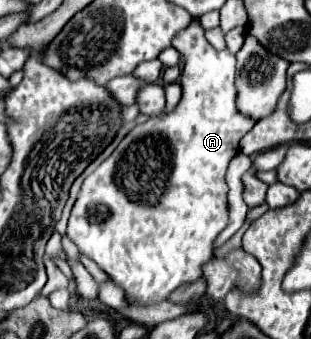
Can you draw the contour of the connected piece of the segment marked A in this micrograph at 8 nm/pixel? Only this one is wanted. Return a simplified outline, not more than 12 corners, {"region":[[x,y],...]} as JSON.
{"region":[[176,33],[174,111],[84,179],[66,233],[138,305],[202,277],[254,125],[236,57]]}

